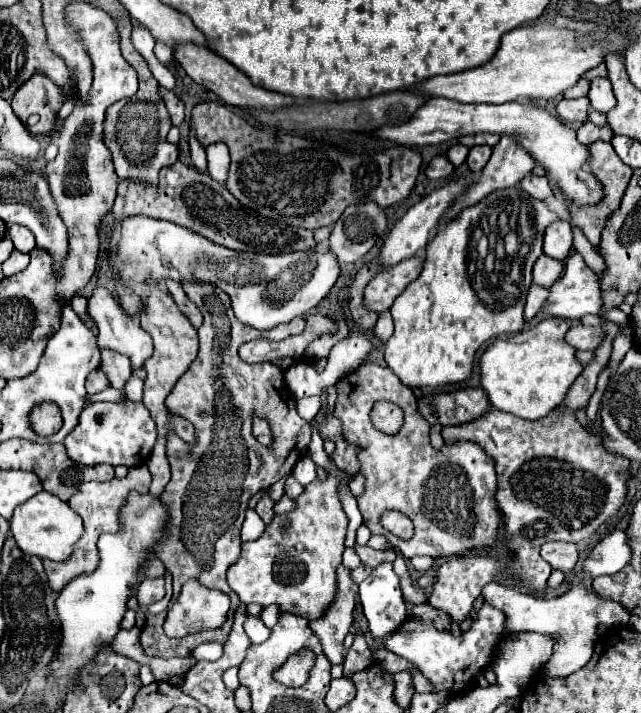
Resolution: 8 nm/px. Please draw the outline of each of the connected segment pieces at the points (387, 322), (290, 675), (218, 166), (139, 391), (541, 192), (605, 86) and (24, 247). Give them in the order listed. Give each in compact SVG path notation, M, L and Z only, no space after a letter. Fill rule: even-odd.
M385 311L383 315L379 315L379 319L377 319L377 325L375 325L375 329L373 329L373 335L375 335L375 339L379 339L381 343L385 343L387 341L387 337L393 333L393 321L391 321L391 313L389 311Z
M303 651L301 657L291 657L273 674L273 677L287 687L299 687L307 681L311 665L313 665L313 655L309 651Z
M215 143L215 145L209 145L207 149L207 161L209 161L209 175L219 181L219 183L225 183L227 181L227 173L229 173L229 151L223 143Z
M129 377L129 381L125 383L125 395L131 399L131 401L141 401L143 397L143 381L139 377Z
M527 175L527 177L523 179L523 189L525 189L531 197L535 197L535 199L539 199L539 201L545 201L547 197L553 195L553 189L551 189L551 185L549 185L549 181L547 181L545 177Z
M593 79L591 89L589 89L589 101L595 111L599 111L603 115L609 113L609 109L613 109L613 105L617 105L617 99L611 89L611 81L609 79Z
M11 225L7 233L9 233L9 237L11 237L11 241L13 241L13 245L15 245L17 251L29 253L35 247L35 237L33 237L33 233L27 227Z

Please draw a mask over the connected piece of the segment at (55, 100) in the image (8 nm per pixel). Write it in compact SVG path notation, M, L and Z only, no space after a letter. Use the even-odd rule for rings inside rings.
M35 73L13 97L13 111L33 135L49 135L63 105L63 91L43 73Z

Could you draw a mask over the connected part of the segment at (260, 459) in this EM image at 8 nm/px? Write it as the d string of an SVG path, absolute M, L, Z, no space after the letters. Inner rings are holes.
M185 281L183 291L203 313L203 325L199 327L201 347L189 371L177 381L173 393L167 397L167 407L171 413L179 413L195 423L197 439L193 445L185 445L183 441L175 441L175 435L169 433L167 455L171 463L171 481L161 495L161 501L169 505L171 513L167 529L169 537L155 547L155 555L173 577L173 601L183 583L197 577L205 587L225 591L231 597L233 607L229 609L227 621L221 629L211 629L183 639L165 637L161 625L165 617L147 617L147 623L141 629L141 645L147 655L163 659L187 657L205 641L225 643L233 625L235 609L241 605L237 593L233 593L227 585L227 571L241 555L239 529L245 519L247 503L257 491L265 491L269 485L289 475L295 461L307 453L311 443L311 423L299 417L295 409L295 395L285 387L283 371L273 363L249 365L241 361L237 353L241 343L253 339L281 341L291 335L299 335L305 327L305 319L297 317L287 325L257 331L237 321L231 301L221 289ZM253 415L269 417L271 425L275 425L277 443L273 451L259 445L253 437Z

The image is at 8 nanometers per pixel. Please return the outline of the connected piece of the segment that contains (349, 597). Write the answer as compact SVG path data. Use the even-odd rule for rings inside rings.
M341 565L337 573L339 573L339 591L335 601L329 607L329 613L309 623L313 633L319 637L321 649L331 665L343 663L345 657L343 641L353 623L353 609L355 609L355 595L357 595L357 585L351 579L351 571Z

